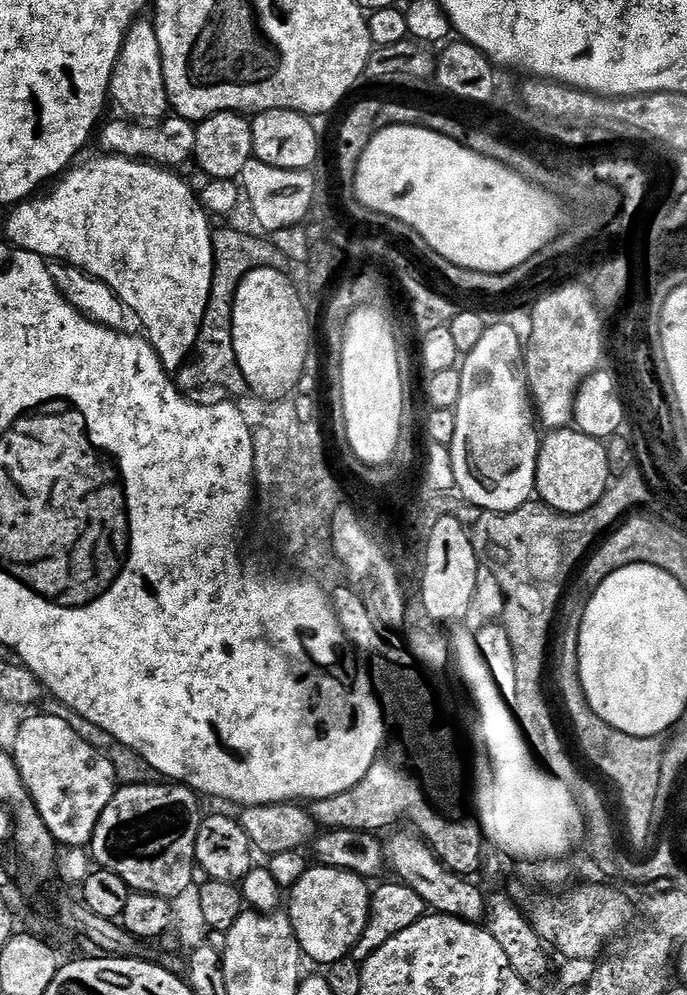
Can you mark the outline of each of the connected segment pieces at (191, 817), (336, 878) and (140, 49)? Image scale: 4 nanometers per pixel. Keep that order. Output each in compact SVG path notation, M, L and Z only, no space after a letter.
M157 782L155 784L126 784L120 787L117 787L116 792L112 795L112 801L110 802L110 806L106 806L106 810L102 814L102 818L98 822L98 826L94 830L94 834L92 835L92 843L90 845L90 851L92 851L92 856L97 860L99 867L103 869L103 871L109 872L110 874L118 874L118 878L122 878L122 882L126 882L128 884L129 889L132 892L145 892L146 894L154 894L155 896L166 896L169 898L176 897L178 894L182 893L182 890L186 888L186 886L190 886L194 882L194 876L192 876L192 868L194 872L194 865L196 864L196 839L198 838L198 830L200 829L200 821L202 819L202 811L200 812L200 800L201 797L197 795L197 793L193 792L191 788L183 785L177 784L175 782Z
M312 866L309 867L306 874L302 874L301 880L290 889L289 896L292 897L289 900L287 897L286 915L288 921L294 926L294 934L300 943L301 953L307 959L309 956L314 963L329 966L351 953L368 921L368 907L372 901L369 881L365 880L363 876L355 876L354 873L346 870Z
M141 18L128 27L120 57L112 71L108 95L111 103L120 107L119 115L130 121L160 122L169 115L166 82L162 74L162 50L151 19Z

